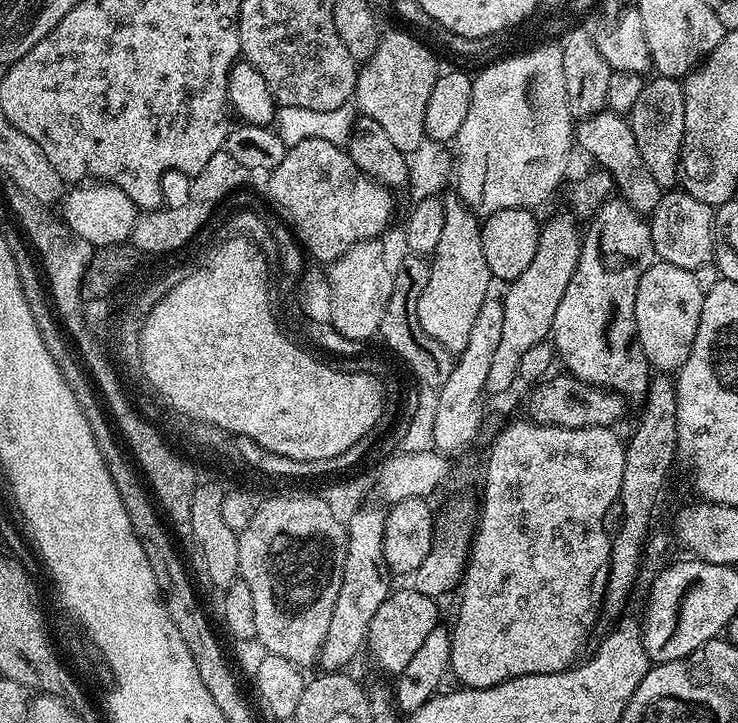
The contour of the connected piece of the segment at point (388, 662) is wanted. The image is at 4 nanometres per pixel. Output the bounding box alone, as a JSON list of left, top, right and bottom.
[366,586,440,674]

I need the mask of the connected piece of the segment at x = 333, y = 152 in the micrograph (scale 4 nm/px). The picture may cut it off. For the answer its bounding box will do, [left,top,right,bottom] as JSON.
[267,138,393,254]

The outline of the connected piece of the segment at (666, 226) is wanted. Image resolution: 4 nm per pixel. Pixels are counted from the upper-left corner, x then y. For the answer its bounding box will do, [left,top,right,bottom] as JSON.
[650,190,714,272]

